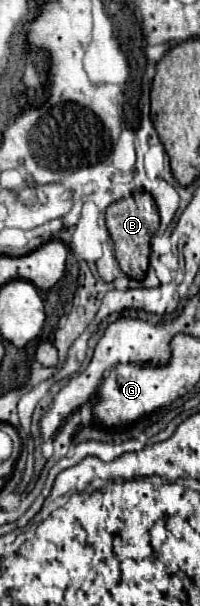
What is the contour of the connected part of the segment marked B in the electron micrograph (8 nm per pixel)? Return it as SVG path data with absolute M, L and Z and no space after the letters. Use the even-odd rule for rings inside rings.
M135 193L131 197L125 197L117 203L113 203L111 207L107 207L105 213L105 223L109 229L109 235L115 243L115 259L121 267L121 271L131 277L131 279L145 279L147 267L149 267L149 241L153 237L153 233L159 229L160 217L155 207L155 201L149 193Z

